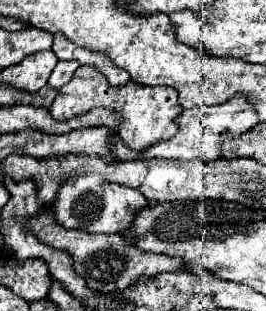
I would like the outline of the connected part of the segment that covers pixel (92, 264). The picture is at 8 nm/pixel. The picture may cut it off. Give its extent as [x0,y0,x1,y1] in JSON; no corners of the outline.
[31,211,183,293]

